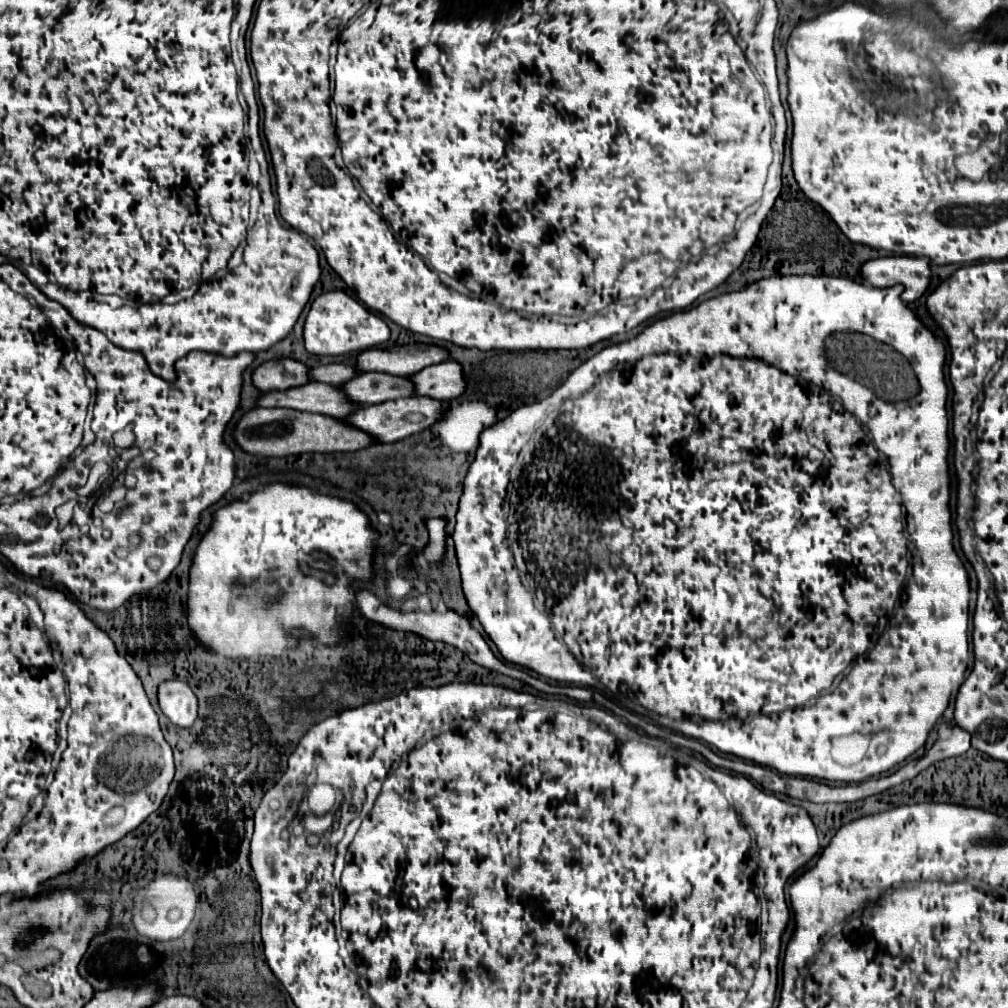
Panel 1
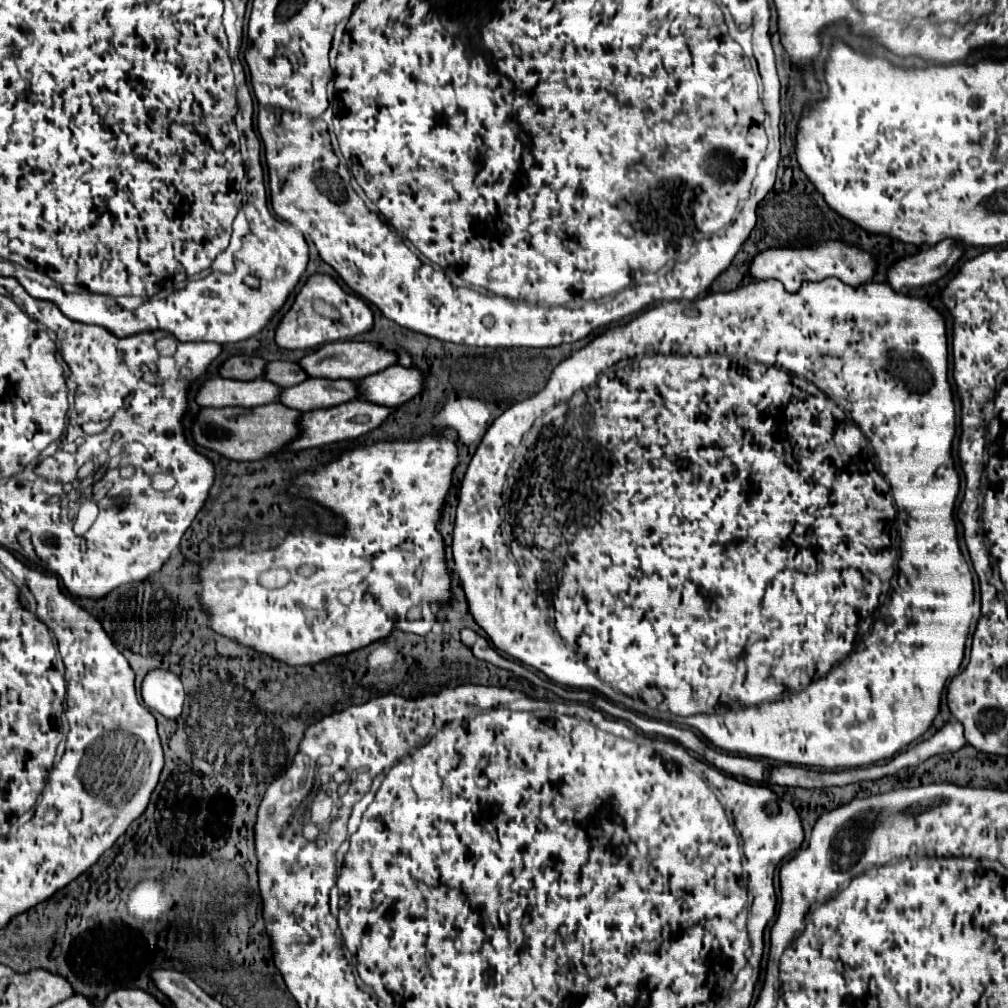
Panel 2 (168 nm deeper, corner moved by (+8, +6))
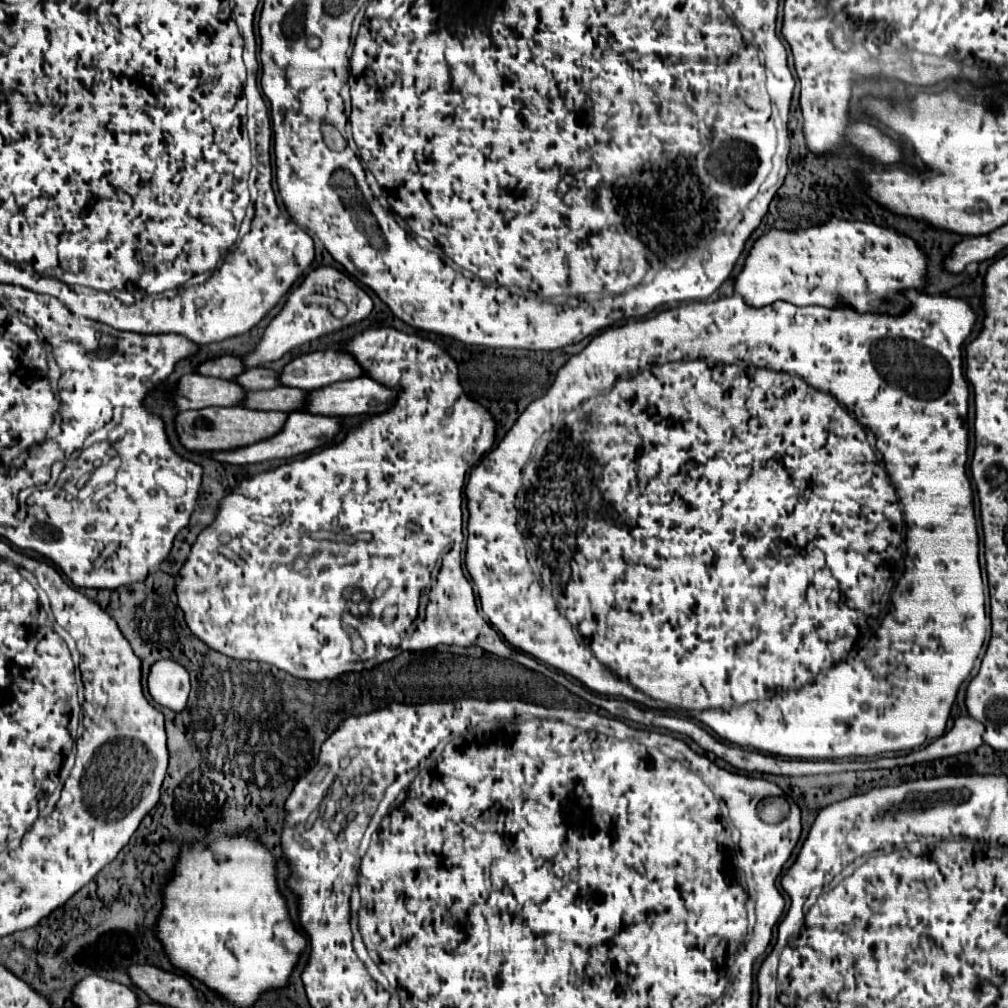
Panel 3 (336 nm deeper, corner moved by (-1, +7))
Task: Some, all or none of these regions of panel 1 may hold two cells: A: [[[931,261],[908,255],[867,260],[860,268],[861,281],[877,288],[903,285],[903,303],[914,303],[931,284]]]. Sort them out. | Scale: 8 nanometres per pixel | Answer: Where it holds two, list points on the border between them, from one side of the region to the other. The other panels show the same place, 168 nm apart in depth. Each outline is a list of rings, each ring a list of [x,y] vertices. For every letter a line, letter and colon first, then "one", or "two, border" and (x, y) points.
A: one

